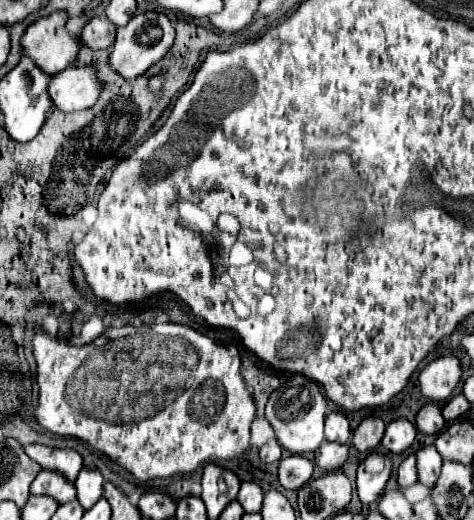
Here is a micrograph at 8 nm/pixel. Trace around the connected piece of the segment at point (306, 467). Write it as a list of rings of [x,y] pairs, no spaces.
[[[291,455],[279,461],[279,483],[285,489],[299,489],[309,483],[313,475],[313,463],[301,455]]]

